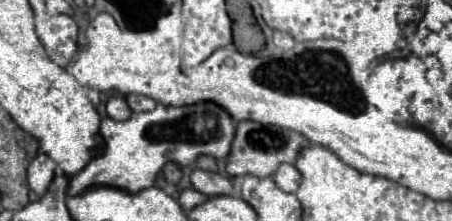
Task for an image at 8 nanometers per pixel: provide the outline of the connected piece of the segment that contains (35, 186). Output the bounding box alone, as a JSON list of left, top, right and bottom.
[27,153,57,195]

